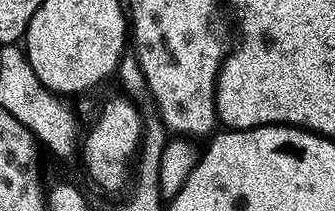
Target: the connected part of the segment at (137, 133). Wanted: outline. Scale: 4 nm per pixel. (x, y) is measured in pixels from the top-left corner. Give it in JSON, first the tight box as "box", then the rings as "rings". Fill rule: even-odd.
{"box":[79,96,143,192],"rings":[[[121,96],[102,106],[97,121],[90,126],[89,133],[84,133],[79,144],[79,159],[85,163],[90,178],[105,192],[117,192],[128,180],[130,183],[131,161],[138,155],[143,135],[143,123],[141,124],[136,106],[131,101],[124,100],[129,98]]]}

